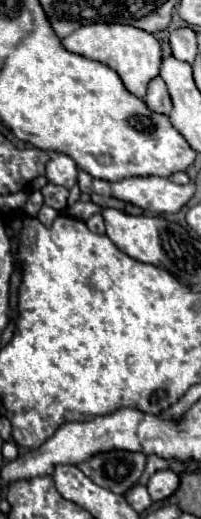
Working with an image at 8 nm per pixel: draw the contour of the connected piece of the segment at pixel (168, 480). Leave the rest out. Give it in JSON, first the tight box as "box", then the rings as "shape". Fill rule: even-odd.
{"box":[147,470,179,502],"shape":[[[171,470],[155,472],[147,482],[147,490],[149,490],[153,502],[159,502],[159,500],[171,496],[177,490],[177,486],[179,486],[179,476]]]}

